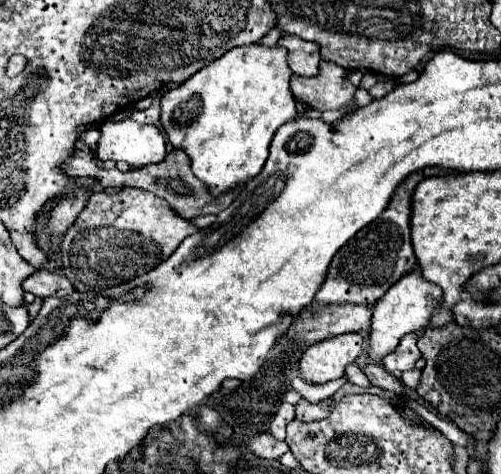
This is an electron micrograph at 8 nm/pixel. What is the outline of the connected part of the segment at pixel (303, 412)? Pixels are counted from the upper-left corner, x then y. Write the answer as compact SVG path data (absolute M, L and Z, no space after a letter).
M301 400L295 406L295 412L297 412L297 420L301 420L301 422L321 420L323 418L323 402L321 404L311 404L307 400Z

